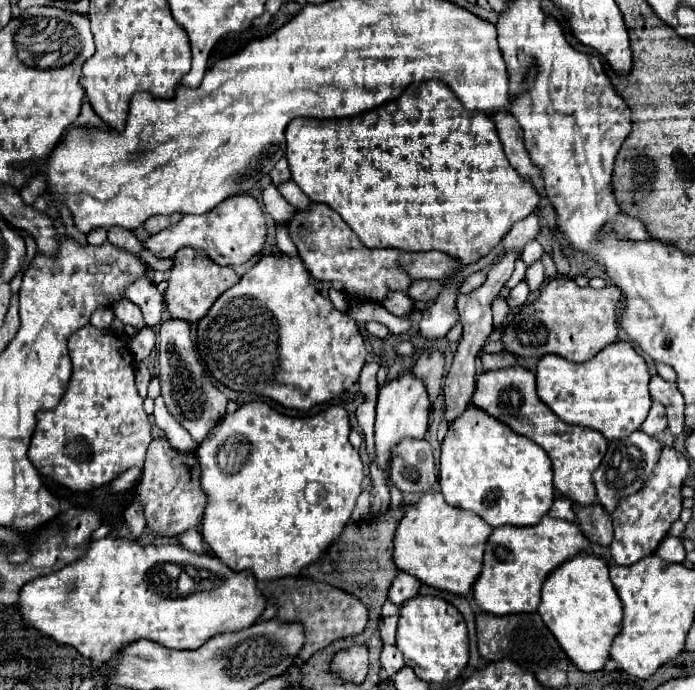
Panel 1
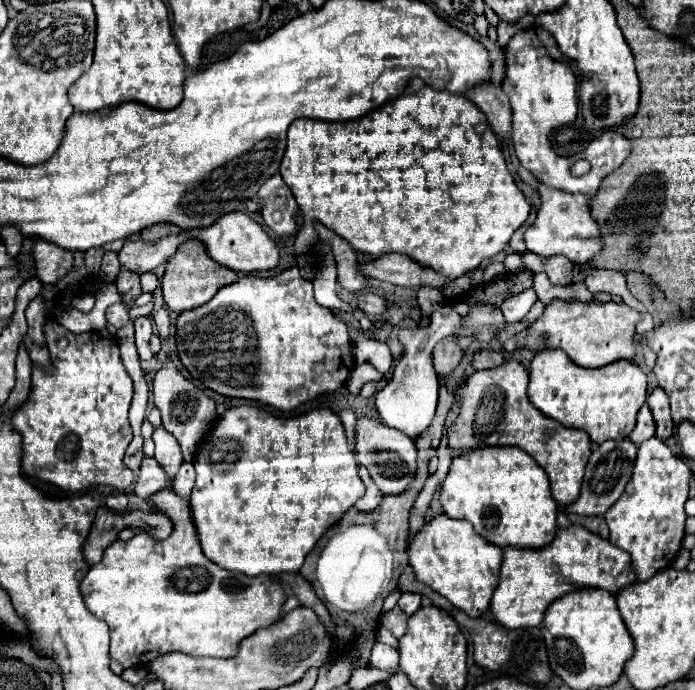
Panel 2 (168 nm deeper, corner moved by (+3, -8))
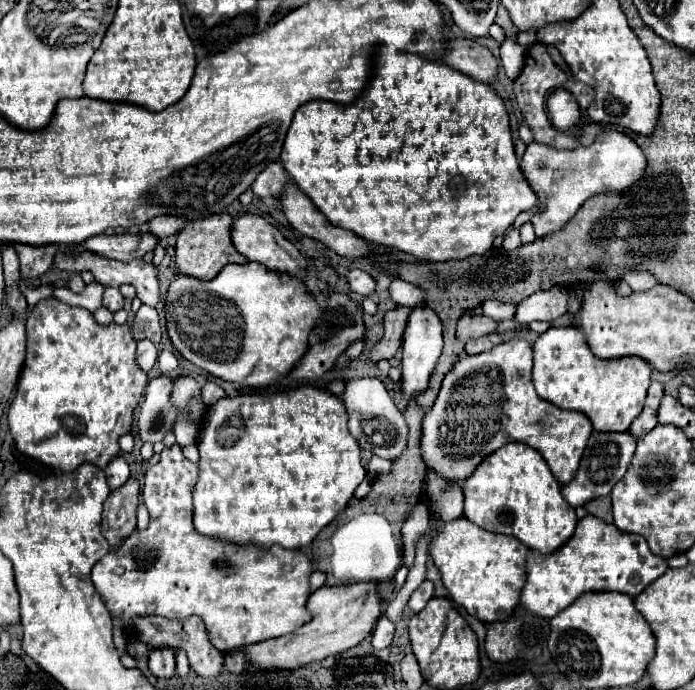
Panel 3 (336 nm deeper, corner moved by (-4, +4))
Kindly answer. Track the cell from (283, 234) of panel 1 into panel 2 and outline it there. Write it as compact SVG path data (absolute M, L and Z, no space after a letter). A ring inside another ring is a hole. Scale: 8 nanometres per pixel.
M274 174L258 192L260 212L270 230L278 236L294 236L298 232L298 204L280 174Z

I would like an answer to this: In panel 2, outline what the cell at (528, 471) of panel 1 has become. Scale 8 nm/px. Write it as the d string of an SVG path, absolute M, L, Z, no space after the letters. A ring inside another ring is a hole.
M514 446L456 454L440 488L440 504L446 516L472 522L474 530L496 546L542 548L554 540L558 504L550 494L548 476L534 458Z

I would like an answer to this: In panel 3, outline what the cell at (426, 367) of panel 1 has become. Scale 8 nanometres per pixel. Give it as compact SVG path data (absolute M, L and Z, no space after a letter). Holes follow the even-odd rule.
M469 312L469 314L463 314L457 324L457 338L461 342L481 338L491 332L497 332L497 326L499 326L497 320L481 314L481 312Z

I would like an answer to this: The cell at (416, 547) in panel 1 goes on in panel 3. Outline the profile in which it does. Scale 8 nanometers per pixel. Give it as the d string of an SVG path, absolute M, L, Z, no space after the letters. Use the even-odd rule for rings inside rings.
M467 518L443 524L429 546L429 554L439 568L443 584L453 600L461 604L471 616L479 618L483 624L507 620L517 608L521 588L527 580L527 552L529 548L517 538L481 530Z

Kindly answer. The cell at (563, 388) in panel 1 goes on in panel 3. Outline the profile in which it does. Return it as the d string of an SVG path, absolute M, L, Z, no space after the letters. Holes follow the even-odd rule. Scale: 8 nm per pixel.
M553 326L533 344L533 384L537 394L565 410L583 412L599 432L625 432L641 414L651 366L635 356L603 360L591 354L577 326Z

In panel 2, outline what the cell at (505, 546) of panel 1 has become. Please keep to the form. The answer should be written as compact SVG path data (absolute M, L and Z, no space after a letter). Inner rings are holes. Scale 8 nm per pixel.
M570 526L570 528L558 528L554 540L544 546L544 548L516 548L516 546L504 546L502 548L502 568L500 568L500 580L498 586L492 594L490 600L490 612L496 618L498 624L506 626L506 628L528 628L528 626L538 626L542 622L542 616L546 612L546 608L560 596L564 596L570 590L576 588L604 588L612 594L616 594L620 588L624 588L626 584L636 582L636 576L632 572L630 576L630 556L612 546L608 540L602 540L600 536L592 534L590 530L582 528L582 526Z

